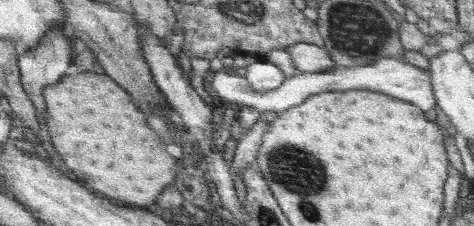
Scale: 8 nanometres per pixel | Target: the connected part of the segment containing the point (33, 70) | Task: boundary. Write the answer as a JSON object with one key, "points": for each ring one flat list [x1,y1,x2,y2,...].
{"points":[[55,26,50,29,49,33,45,33,41,45,35,46,34,49,21,51,18,56,18,68,22,88,29,96,32,104,42,113,45,111,45,105,47,105,43,91,45,91,47,86,53,86,54,83,61,81,71,71,71,52,72,45,66,38,64,31,59,26]]}

